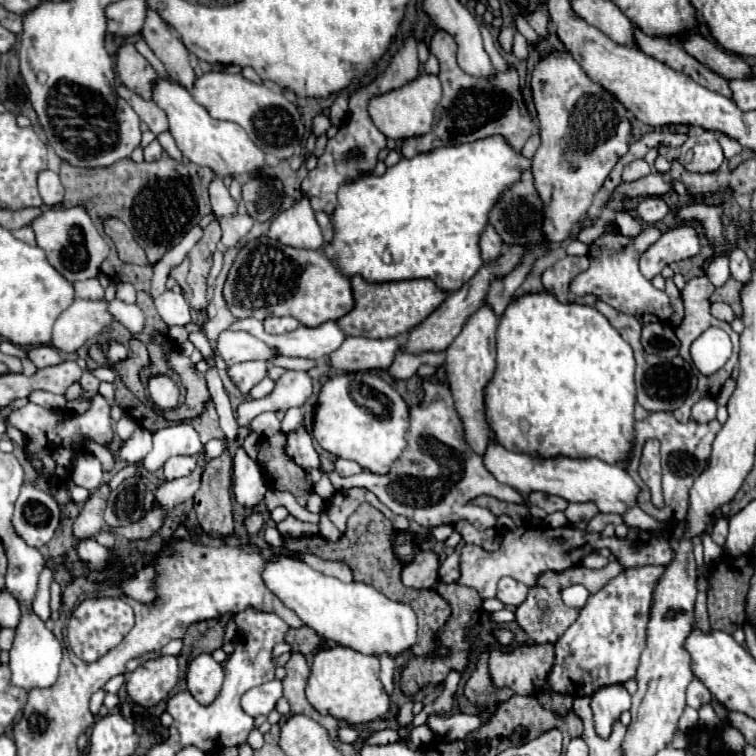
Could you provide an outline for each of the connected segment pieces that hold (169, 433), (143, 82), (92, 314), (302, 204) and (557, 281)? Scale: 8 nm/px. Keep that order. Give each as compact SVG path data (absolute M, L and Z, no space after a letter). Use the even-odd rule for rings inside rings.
M173 423L153 433L153 449L145 455L143 467L147 471L157 471L171 455L197 455L201 449L203 443L191 423Z
M125 43L117 51L117 77L127 89L135 91L143 99L151 99L151 87L157 79L157 73L137 53L133 43Z
M75 299L71 307L57 317L51 343L63 353L73 353L109 325L111 319L113 317L107 313L107 301Z
M303 195L301 201L297 201L293 207L279 213L271 221L267 237L279 239L283 245L301 249L321 249L325 243L307 195Z
M563 257L557 263L553 263L549 269L543 271L541 279L543 285L549 293L553 293L559 301L567 301L567 291L569 291L569 283L575 275L579 275L581 271L585 271L589 267L589 259L587 257ZM571 267L573 267L573 275L571 275Z

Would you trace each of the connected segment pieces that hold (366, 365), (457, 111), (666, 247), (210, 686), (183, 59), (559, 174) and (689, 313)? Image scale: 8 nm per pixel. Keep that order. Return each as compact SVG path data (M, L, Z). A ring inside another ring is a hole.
M347 337L339 349L329 355L329 365L339 371L367 371L367 369L387 369L393 357L399 353L401 341L391 339L367 339L367 337Z
M437 31L433 35L429 51L439 61L439 81L443 85L443 97L435 107L431 131L403 141L401 145L403 157L415 157L417 153L431 151L433 147L473 143L477 139L487 139L491 135L503 135L515 151L521 151L521 147L525 145L525 141L533 131L533 121L523 103L517 71L509 67L509 71L495 71L495 75L489 79L467 75L455 61L457 43L445 31Z
M683 223L663 233L661 239L645 251L639 267L645 279L653 279L655 275L661 273L665 265L693 257L699 251L701 251L701 237L697 229L689 223Z
M201 653L189 663L187 687L199 703L209 705L217 697L221 683L223 667L209 653Z
M149 9L141 35L145 43L151 47L151 51L161 59L167 73L171 73L175 81L191 89L195 83L195 73L187 61L189 51L185 49L177 33L171 27L169 29L167 27L169 25L155 11Z
M555 49L535 63L531 91L541 135L541 145L533 157L533 177L545 203L545 239L555 243L563 241L585 219L593 195L601 189L619 157L627 153L631 121L619 99L589 79L565 49Z
M703 275L703 277L695 277L691 281L687 281L685 289L683 289L683 301L685 301L685 319L683 323L675 329L677 339L681 341L681 349L679 355L687 361L691 361L689 357L689 347L691 343L697 339L697 335L701 335L703 331L707 331L709 327L721 327L723 331L727 331L727 335L733 341L733 357L727 361L727 367L721 371L725 377L731 375L735 363L737 363L737 355L739 355L739 335L729 327L729 323L723 323L719 319L715 319L709 313L709 295L715 291L713 283Z

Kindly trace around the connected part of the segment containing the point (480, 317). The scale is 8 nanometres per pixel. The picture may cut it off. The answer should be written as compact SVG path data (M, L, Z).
M487 303L467 319L463 325L463 331L455 337L451 347L447 347L447 373L449 373L449 389L455 399L455 409L463 421L465 427L465 439L471 445L471 449L479 455L483 455L487 443L489 443L489 423L485 417L485 405L483 405L483 389L487 381L491 379L495 371L495 331L497 331L497 315L491 311Z

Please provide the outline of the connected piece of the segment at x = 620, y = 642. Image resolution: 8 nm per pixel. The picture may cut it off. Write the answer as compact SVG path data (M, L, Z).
M655 565L623 569L601 591L589 595L579 619L555 643L555 663L547 671L543 687L571 697L591 697L601 687L633 679L645 647L651 595L663 571L665 567Z

